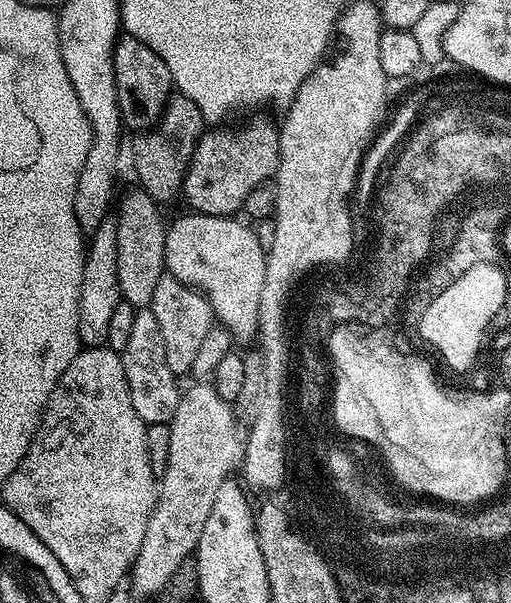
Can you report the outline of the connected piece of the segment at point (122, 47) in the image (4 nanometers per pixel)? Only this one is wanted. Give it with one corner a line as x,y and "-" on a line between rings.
125,33
119,34
118,39
114,42
112,65
114,66
114,80
116,81
116,101
122,114
123,124
129,130
131,127
131,132
134,133
150,130
157,125
158,118
162,116
166,108
166,102
169,101
175,90
172,73
168,73
168,65
164,65
164,61
160,61
160,57
156,57
156,53
152,53
152,49
148,49
148,45
144,45
144,41
136,41
136,37

